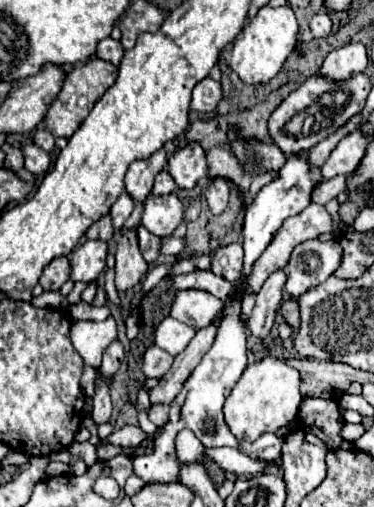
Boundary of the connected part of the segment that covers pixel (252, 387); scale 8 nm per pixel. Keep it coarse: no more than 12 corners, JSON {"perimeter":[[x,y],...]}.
{"perimeter":[[272,354],[250,364],[224,404],[254,442],[296,418],[298,372]]}

